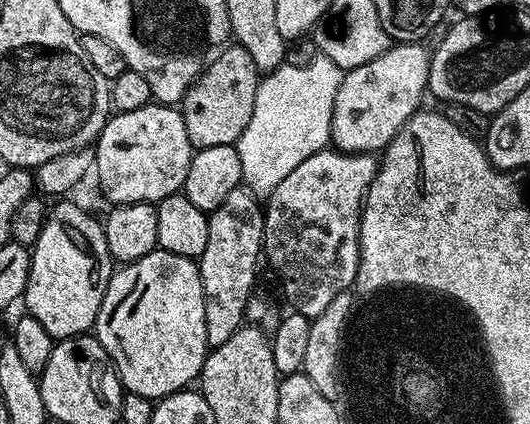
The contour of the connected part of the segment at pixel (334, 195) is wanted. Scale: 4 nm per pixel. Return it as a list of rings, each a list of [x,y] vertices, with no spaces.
[[[325,148],[319,150],[314,156],[310,156],[310,160],[302,160],[302,164],[298,164],[298,168],[294,168],[294,172],[290,172],[290,176],[286,176],[286,180],[282,180],[282,184],[278,184],[278,188],[274,188],[271,194],[267,195],[266,205],[263,207],[264,212],[264,244],[262,247],[263,257],[268,258],[268,266],[276,273],[276,278],[280,281],[280,290],[284,293],[284,298],[289,302],[291,309],[295,313],[306,316],[309,320],[318,317],[320,313],[325,312],[330,307],[330,302],[343,290],[351,290],[358,272],[358,264],[360,263],[360,212],[365,194],[367,194],[370,184],[376,175],[378,162],[373,155],[370,154],[341,154],[335,148]]]

